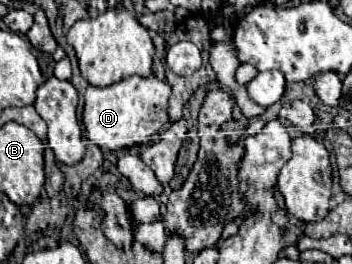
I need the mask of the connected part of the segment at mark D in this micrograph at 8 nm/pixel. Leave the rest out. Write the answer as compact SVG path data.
M153 74L147 78L129 76L107 88L87 86L83 108L83 126L87 140L107 150L121 150L131 148L135 144L151 142L151 136L161 132L169 122L167 118L169 96L171 86L165 80L155 78Z

